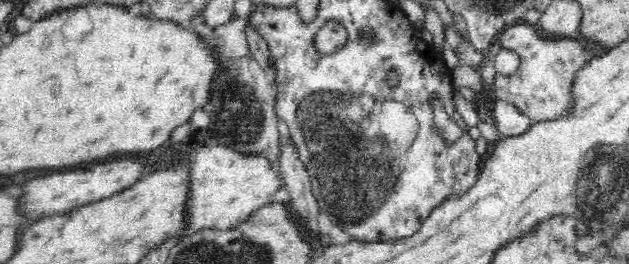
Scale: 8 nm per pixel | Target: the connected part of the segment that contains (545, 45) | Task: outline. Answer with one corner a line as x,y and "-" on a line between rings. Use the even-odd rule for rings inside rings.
524,21
501,31
492,43
492,49
513,50
520,59
518,68
510,75
496,71
492,94
517,106
531,121
555,118
566,110
567,104
571,102
571,75
593,57
592,53
585,50
577,41
544,39
536,33
535,27
528,26

